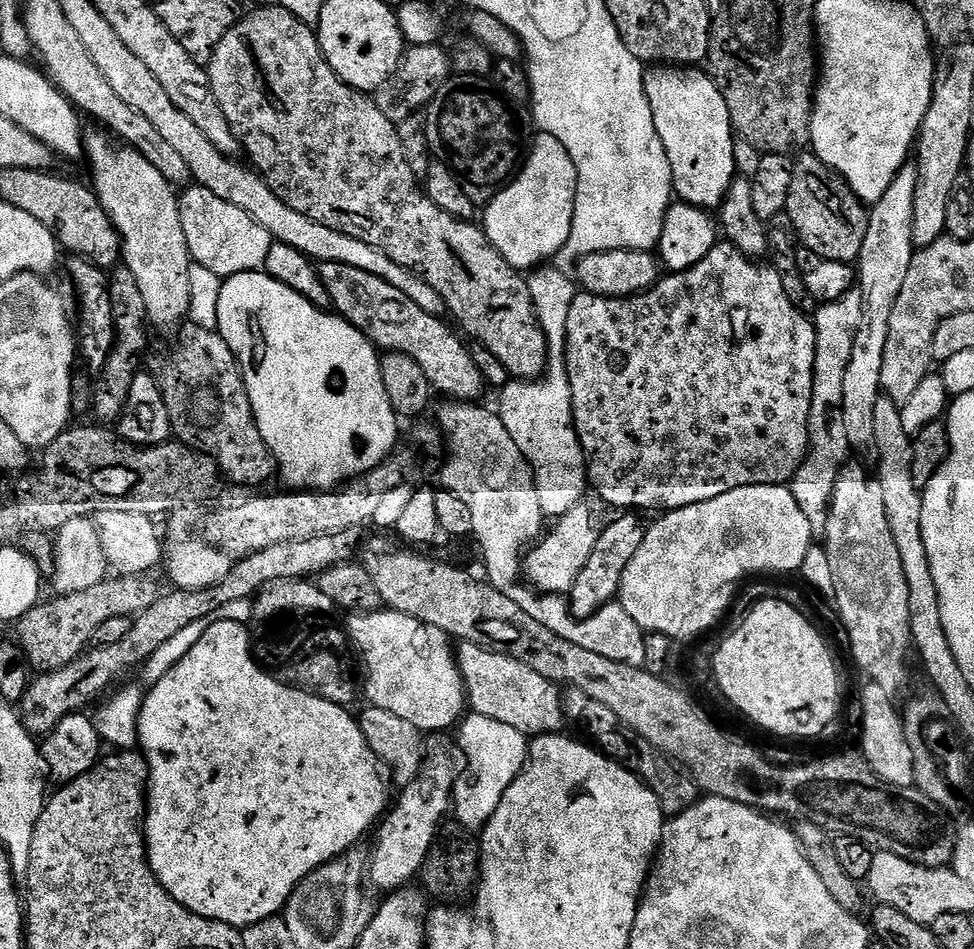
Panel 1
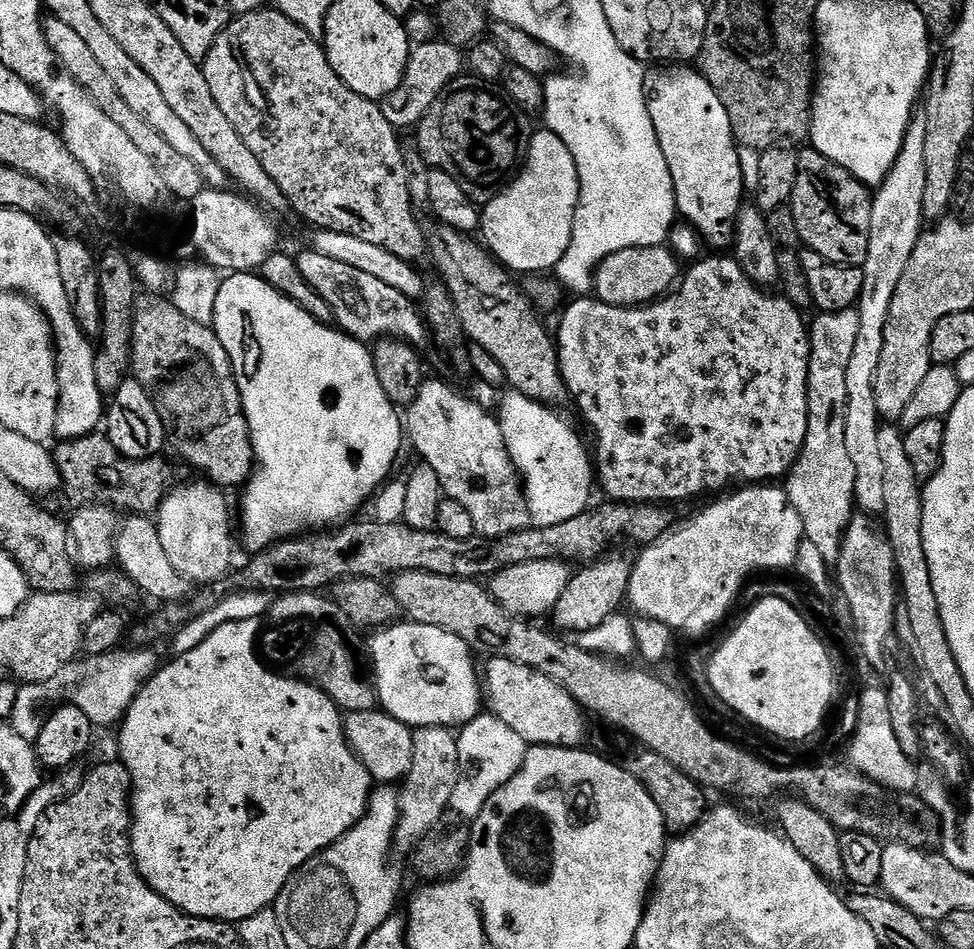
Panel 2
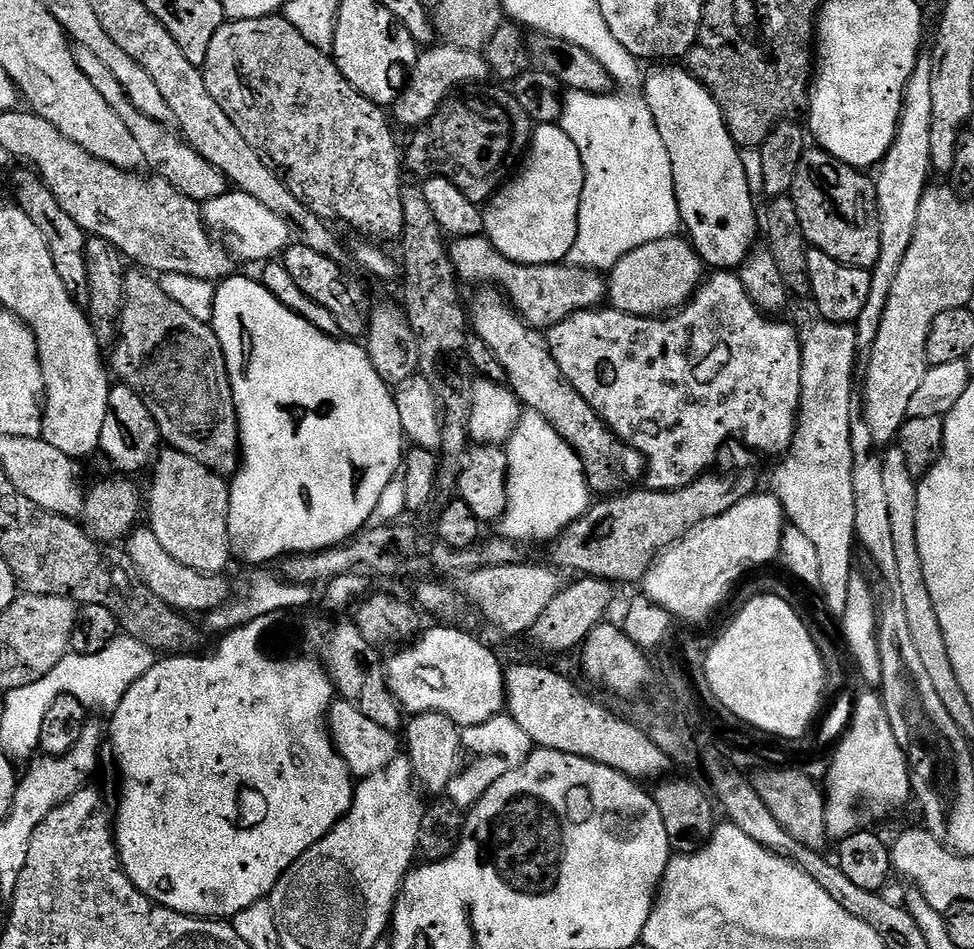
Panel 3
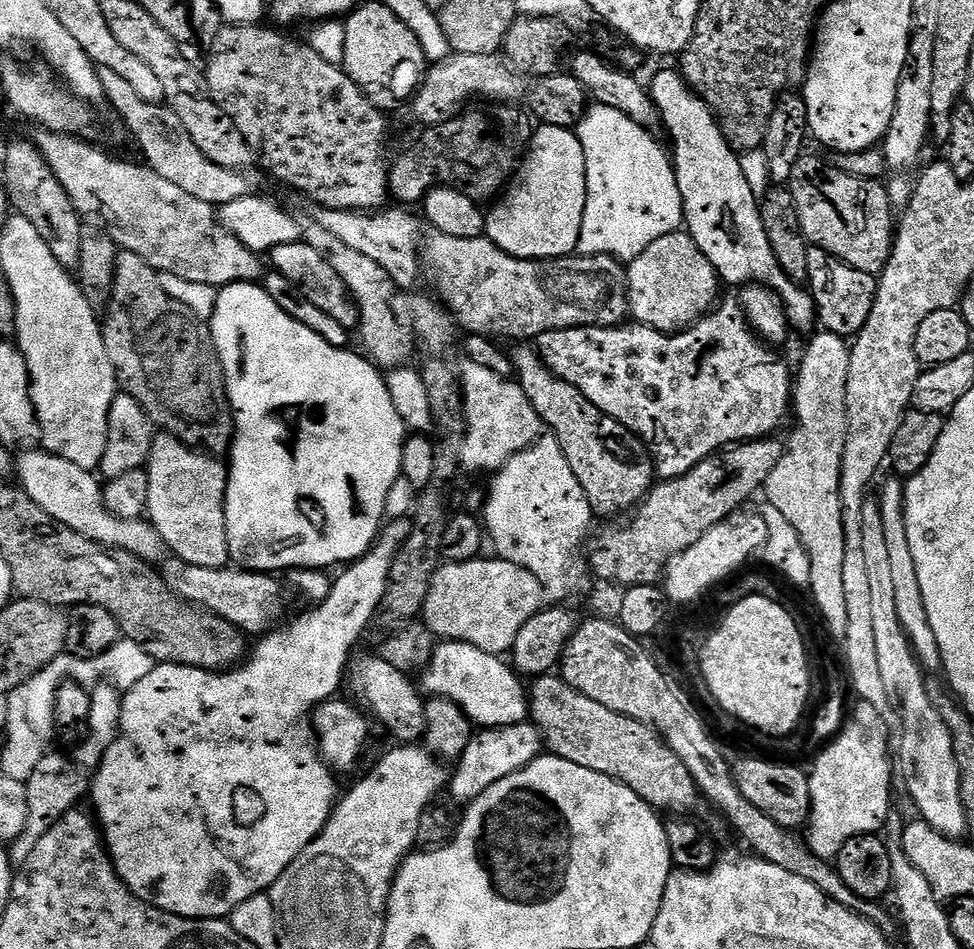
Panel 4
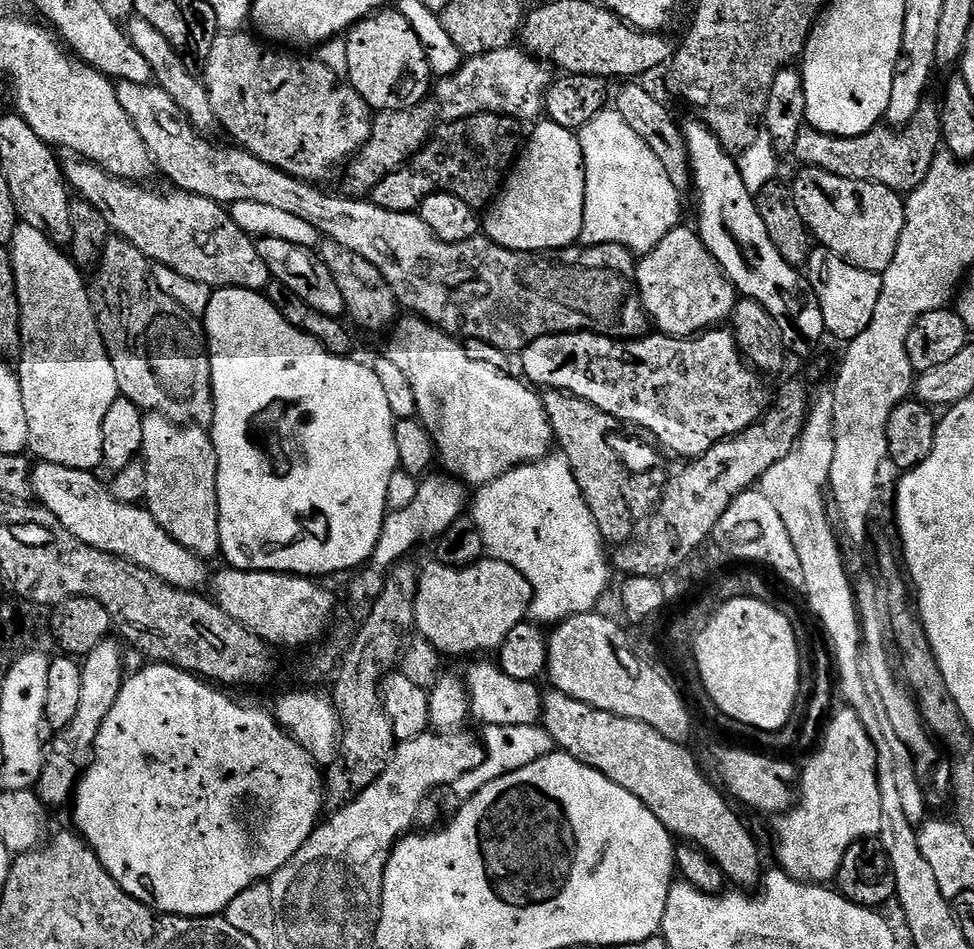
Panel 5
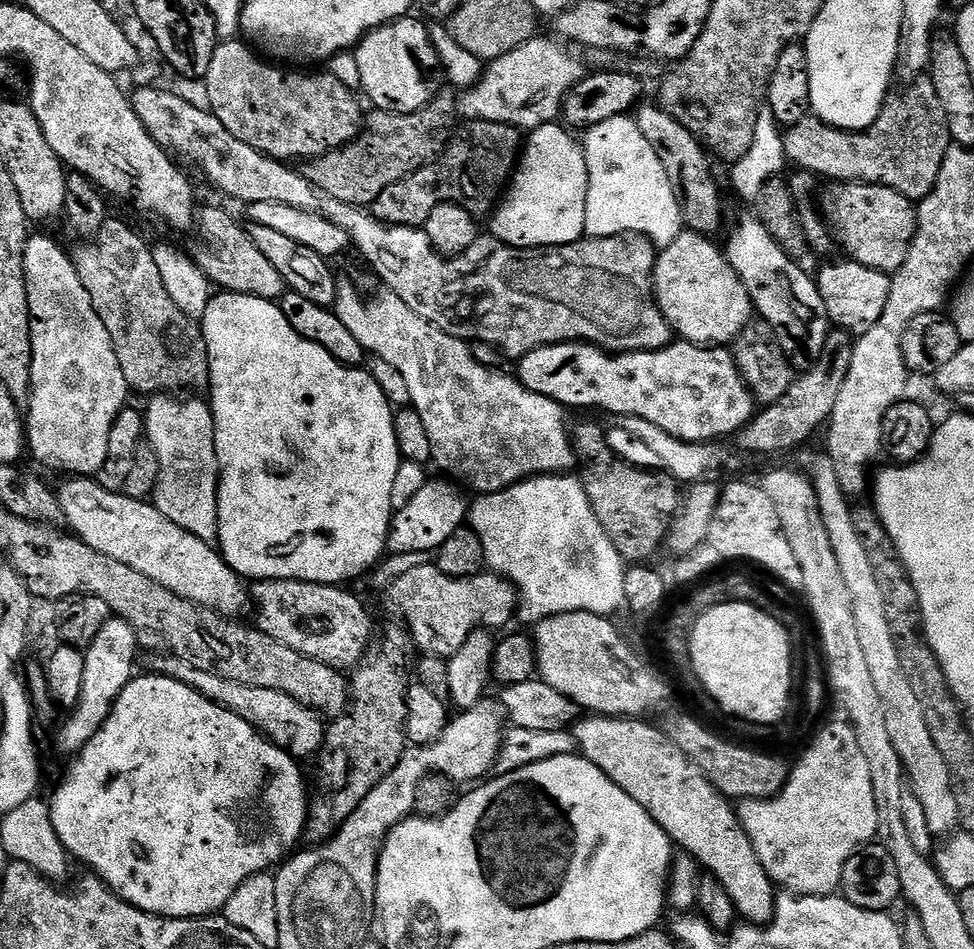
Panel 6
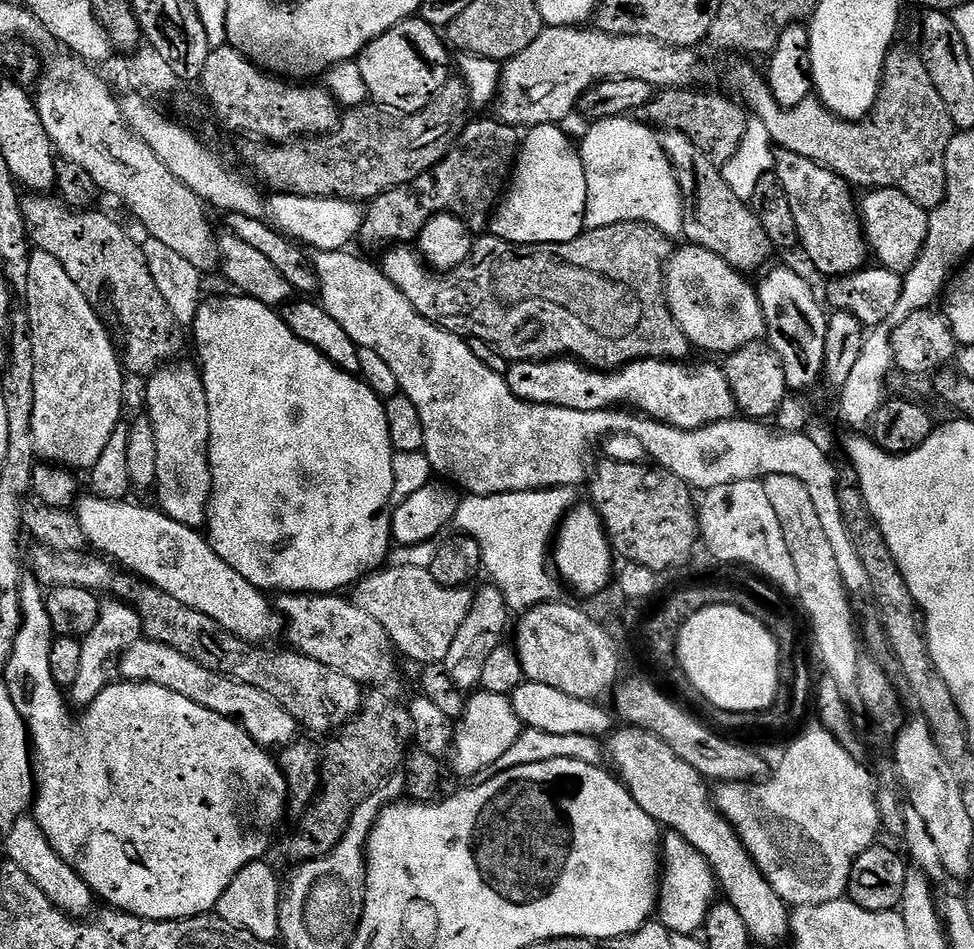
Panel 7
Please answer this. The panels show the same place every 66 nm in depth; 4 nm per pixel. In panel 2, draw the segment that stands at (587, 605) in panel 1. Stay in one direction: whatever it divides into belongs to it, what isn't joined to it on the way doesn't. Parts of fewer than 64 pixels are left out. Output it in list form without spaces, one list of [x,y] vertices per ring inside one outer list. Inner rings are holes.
[[[630,550],[609,551],[599,560],[581,567],[584,569],[580,572],[578,570],[573,573],[572,580],[568,583],[562,598],[558,598],[554,609],[557,624],[555,627],[561,633],[579,634],[594,630],[596,626],[600,626],[602,622],[619,613],[625,607],[628,599],[629,580],[632,577],[633,566],[636,564],[637,557],[635,551]]]

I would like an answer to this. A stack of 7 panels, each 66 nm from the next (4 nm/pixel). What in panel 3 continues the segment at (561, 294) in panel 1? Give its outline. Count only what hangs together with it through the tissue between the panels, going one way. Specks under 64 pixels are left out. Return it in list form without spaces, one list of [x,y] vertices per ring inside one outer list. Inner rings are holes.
[[[525,411],[520,418],[516,433],[506,445],[508,454],[508,505],[498,521],[499,531],[508,540],[514,540],[521,546],[527,544],[544,544],[556,539],[571,526],[575,520],[581,520],[590,507],[590,489],[588,477],[584,474],[584,464],[576,451],[567,444],[542,418],[542,414]]]

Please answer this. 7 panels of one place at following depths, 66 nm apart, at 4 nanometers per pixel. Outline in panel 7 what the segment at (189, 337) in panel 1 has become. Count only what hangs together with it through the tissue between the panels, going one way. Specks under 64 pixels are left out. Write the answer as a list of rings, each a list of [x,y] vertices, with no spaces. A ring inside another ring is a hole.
[[[28,194],[20,201],[20,209],[22,210],[22,218],[24,219],[24,231],[31,243],[35,245],[41,252],[54,254],[54,258],[58,258],[58,262],[62,262],[62,266],[66,270],[66,274],[70,274],[70,279],[74,281],[74,286],[78,286],[78,290],[82,290],[82,294],[86,294],[89,298],[96,298],[99,292],[108,291],[108,300],[112,303],[112,312],[116,315],[116,320],[120,323],[120,332],[124,337],[119,337],[118,344],[122,349],[122,364],[129,373],[132,372],[136,376],[148,378],[153,373],[159,372],[164,365],[173,363],[181,354],[184,348],[184,332],[185,329],[176,321],[174,314],[170,314],[170,306],[166,306],[166,298],[162,298],[162,294],[158,291],[158,286],[154,282],[154,274],[150,274],[150,266],[146,266],[146,254],[143,247],[119,224],[116,220],[111,220],[104,212],[96,212],[97,210],[77,210],[68,207],[63,200],[52,194]]]

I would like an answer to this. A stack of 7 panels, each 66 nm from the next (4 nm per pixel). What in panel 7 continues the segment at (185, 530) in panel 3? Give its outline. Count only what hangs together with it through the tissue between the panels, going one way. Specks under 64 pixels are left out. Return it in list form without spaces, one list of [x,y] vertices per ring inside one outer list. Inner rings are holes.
[[[178,360],[147,379],[146,412],[158,438],[158,506],[176,522],[199,529],[207,523],[213,476],[209,466],[210,410],[205,384],[195,363]]]

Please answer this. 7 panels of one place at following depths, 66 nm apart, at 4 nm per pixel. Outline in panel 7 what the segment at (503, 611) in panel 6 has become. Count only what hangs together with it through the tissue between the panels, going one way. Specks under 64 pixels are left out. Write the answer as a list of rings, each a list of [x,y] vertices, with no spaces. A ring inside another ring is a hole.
[[[418,566],[381,567],[359,581],[354,591],[354,603],[388,631],[393,649],[401,657],[417,660],[420,666],[443,664],[466,614],[470,614],[473,597],[467,587],[451,588],[434,582],[432,571]]]

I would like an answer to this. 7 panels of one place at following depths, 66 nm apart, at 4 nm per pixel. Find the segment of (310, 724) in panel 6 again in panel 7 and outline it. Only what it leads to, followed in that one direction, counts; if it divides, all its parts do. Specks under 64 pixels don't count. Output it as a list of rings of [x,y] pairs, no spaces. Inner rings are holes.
[[[147,638],[134,642],[134,646],[130,646],[128,651],[120,657],[119,668],[121,681],[130,684],[166,686],[166,690],[174,690],[174,694],[182,694],[182,698],[190,698],[190,702],[198,702],[198,706],[206,706],[206,710],[214,710],[214,714],[222,714],[222,718],[230,718],[234,723],[240,724],[242,730],[246,730],[246,734],[250,734],[250,738],[254,738],[254,742],[261,744],[265,750],[283,750],[289,744],[296,743],[298,739],[298,725],[295,718],[276,699],[270,698],[266,690],[258,690],[258,686],[246,686],[246,682],[238,682],[214,670],[206,670],[206,666],[194,662],[194,658],[186,658],[186,654],[178,654],[178,650],[162,642],[154,642]]]

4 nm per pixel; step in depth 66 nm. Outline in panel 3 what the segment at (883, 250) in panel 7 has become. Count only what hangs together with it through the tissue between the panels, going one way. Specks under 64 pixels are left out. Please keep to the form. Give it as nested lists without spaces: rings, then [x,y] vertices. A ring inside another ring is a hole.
[[[819,146],[809,147],[798,162],[798,174],[794,178],[790,197],[794,206],[797,207],[802,234],[811,247],[822,250],[822,254],[830,254],[830,258],[834,258],[846,266],[871,270],[878,262],[878,254],[882,250],[880,206],[876,181],[867,171],[842,163]]]

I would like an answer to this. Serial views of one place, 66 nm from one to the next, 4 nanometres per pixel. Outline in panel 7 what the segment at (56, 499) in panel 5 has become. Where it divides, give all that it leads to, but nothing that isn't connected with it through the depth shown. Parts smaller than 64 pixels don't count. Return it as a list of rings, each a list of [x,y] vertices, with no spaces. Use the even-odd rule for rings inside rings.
[[[95,494],[87,495],[79,497],[74,511],[88,538],[88,544],[96,547],[97,549],[93,549],[97,553],[111,558],[121,569],[139,576],[141,580],[147,580],[158,590],[170,594],[170,598],[178,598],[182,606],[198,610],[198,614],[206,614],[206,618],[214,618],[218,626],[222,626],[230,634],[242,638],[250,645],[268,646],[276,642],[272,640],[278,639],[279,636],[281,639],[286,625],[280,613],[276,611],[273,601],[261,589],[246,582],[246,578],[242,578],[238,570],[226,566],[226,562],[218,558],[216,551],[208,543],[208,537],[203,531],[176,522],[156,506],[143,508],[140,504],[128,504],[127,499],[104,500]]]

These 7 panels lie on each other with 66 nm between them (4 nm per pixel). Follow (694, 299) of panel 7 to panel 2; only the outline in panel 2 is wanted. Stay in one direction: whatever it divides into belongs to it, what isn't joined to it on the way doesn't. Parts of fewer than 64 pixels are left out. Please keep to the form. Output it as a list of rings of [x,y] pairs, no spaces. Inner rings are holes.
[[[650,246],[622,250],[618,254],[610,254],[596,267],[594,296],[610,306],[639,308],[667,296],[681,276],[681,261],[671,247]]]

